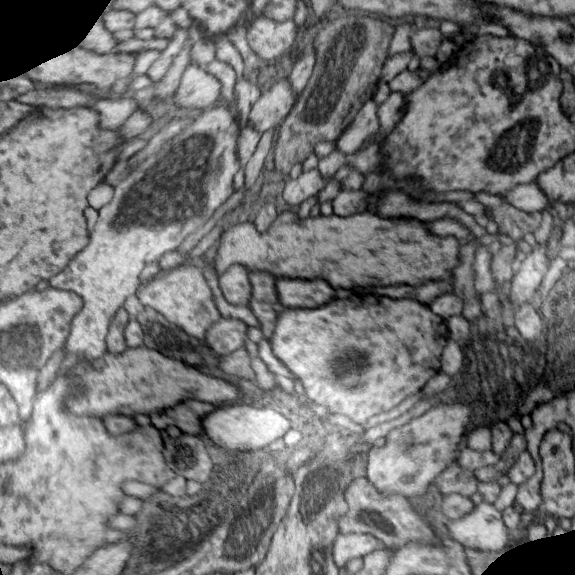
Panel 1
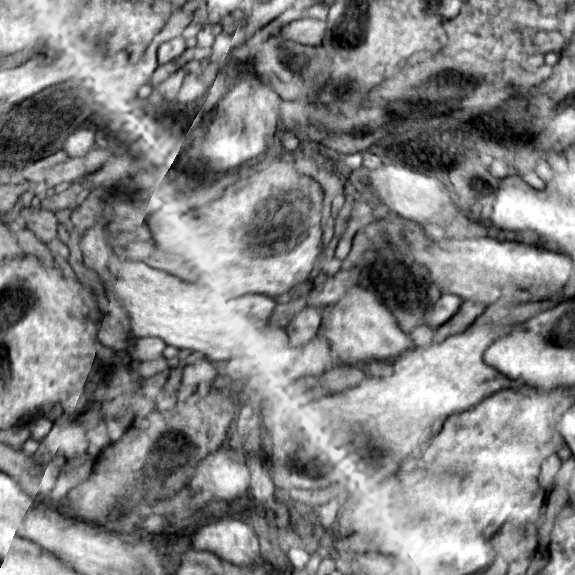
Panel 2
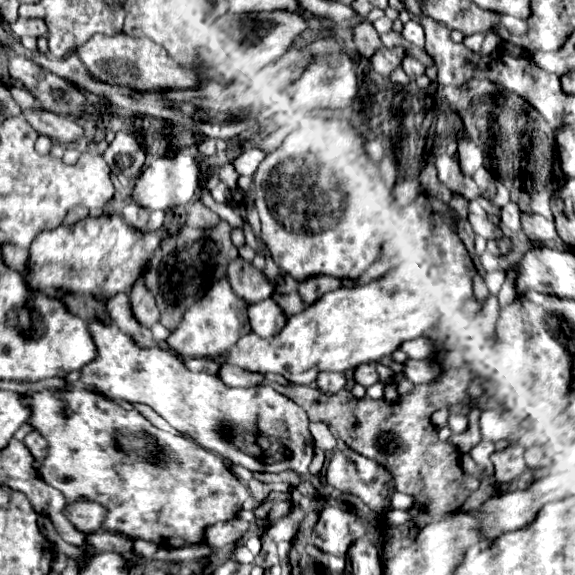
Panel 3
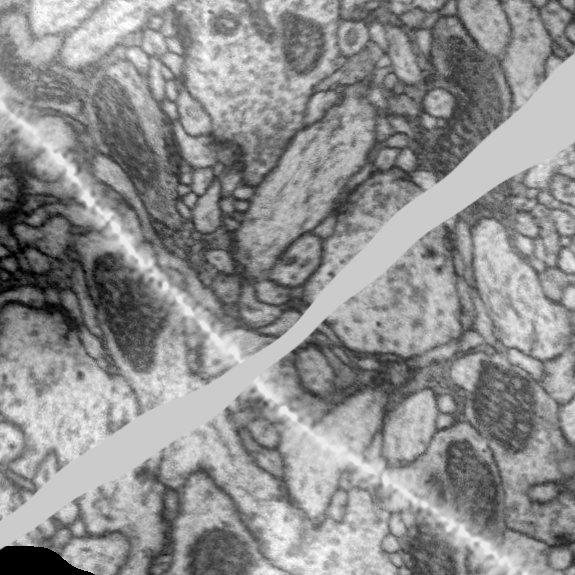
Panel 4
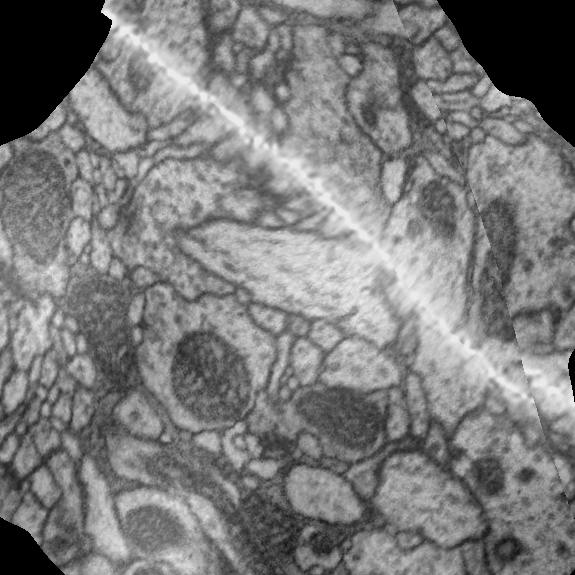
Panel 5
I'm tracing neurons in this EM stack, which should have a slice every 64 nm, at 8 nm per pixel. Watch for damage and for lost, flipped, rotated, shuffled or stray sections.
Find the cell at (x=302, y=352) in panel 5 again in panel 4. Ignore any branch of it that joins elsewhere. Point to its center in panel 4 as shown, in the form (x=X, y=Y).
(x=315, y=371)

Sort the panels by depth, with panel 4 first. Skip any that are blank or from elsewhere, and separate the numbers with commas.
4, 1, 2, 3, 5

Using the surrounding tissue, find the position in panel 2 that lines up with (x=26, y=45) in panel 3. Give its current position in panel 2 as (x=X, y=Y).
(x=556, y=58)

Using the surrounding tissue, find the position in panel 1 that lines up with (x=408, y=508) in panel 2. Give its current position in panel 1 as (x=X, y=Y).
(x=92, y=167)

